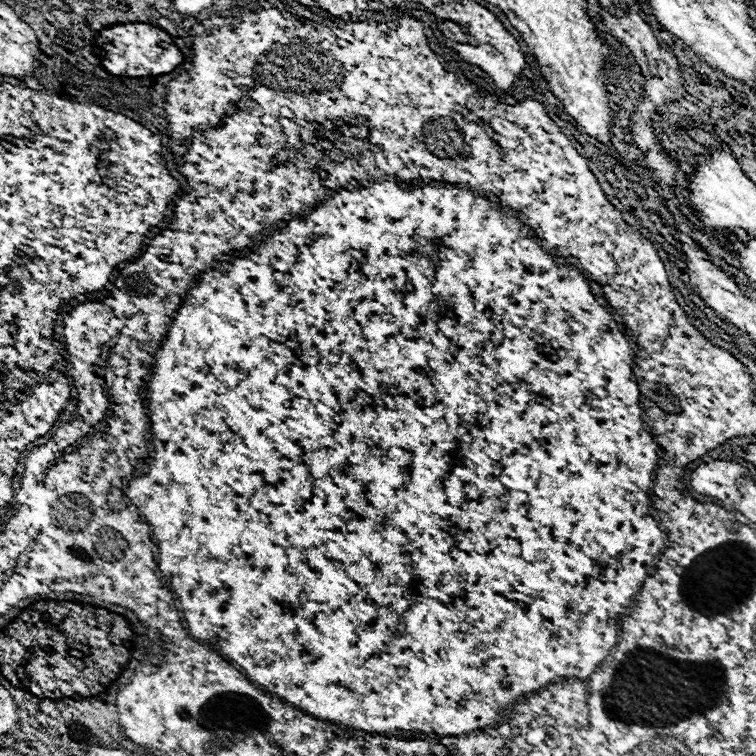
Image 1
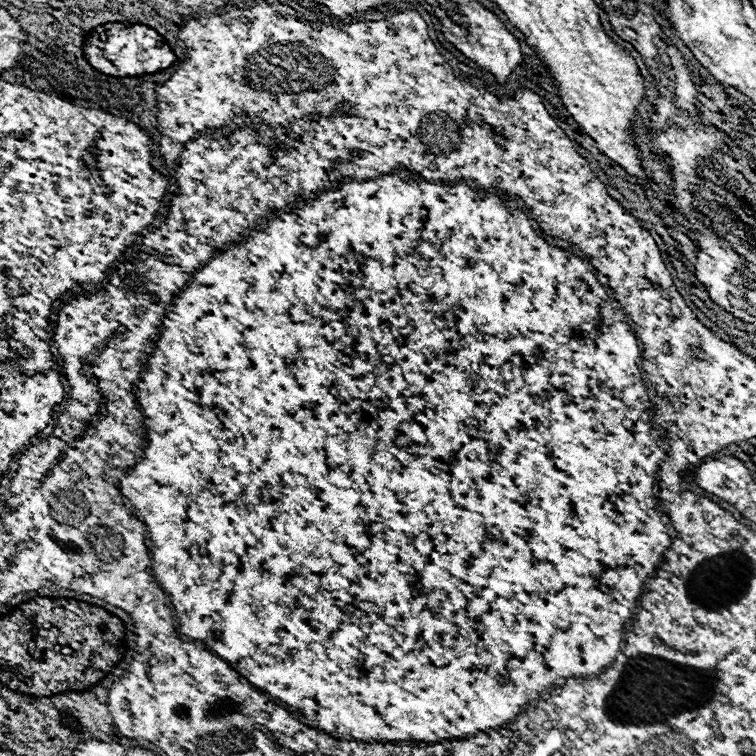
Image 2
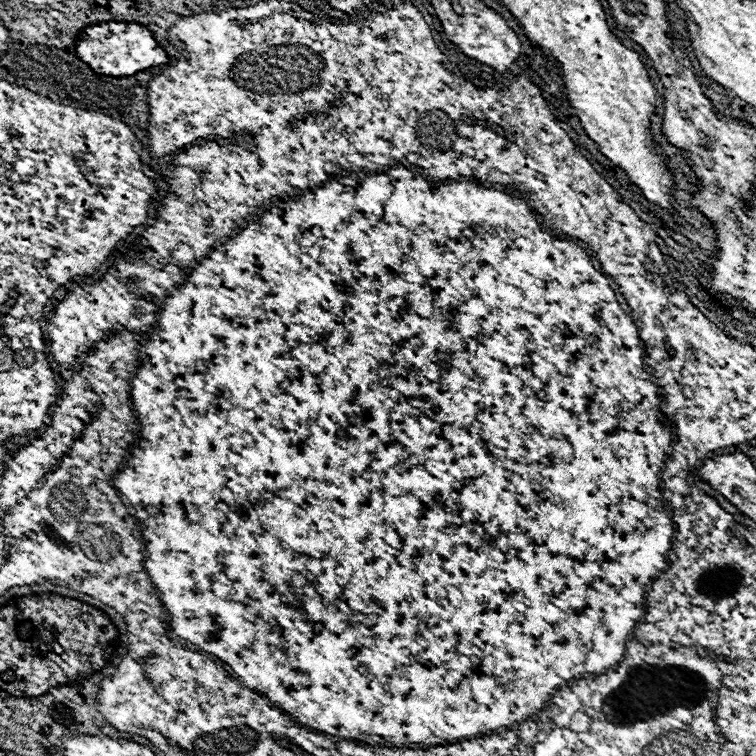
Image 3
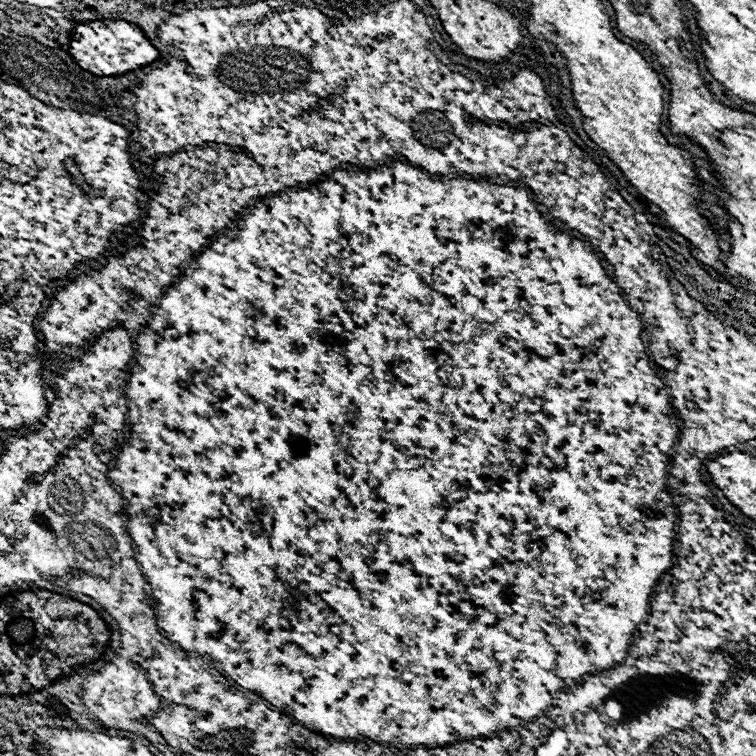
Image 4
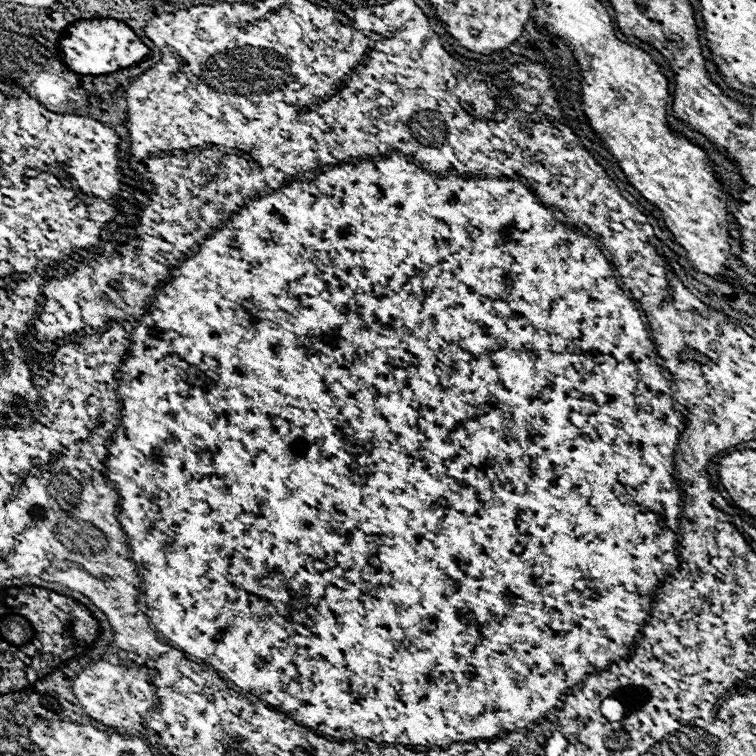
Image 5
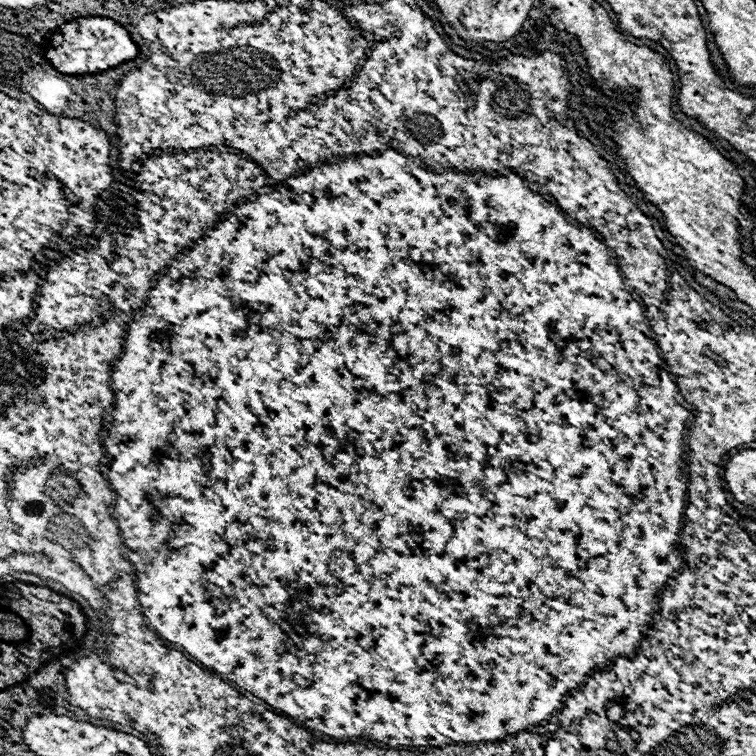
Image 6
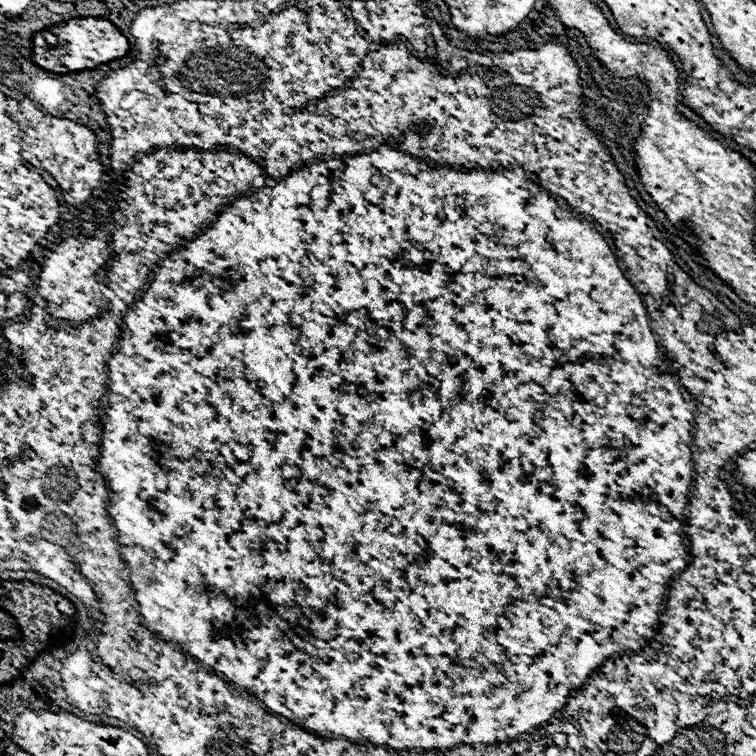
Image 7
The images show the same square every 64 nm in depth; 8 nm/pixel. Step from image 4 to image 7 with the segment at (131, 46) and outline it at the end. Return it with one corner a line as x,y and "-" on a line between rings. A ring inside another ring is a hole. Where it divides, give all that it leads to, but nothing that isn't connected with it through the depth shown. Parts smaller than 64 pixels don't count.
72,18
68,22
58,22
46,28
58,38
58,44
46,44
42,40
42,32
36,32
32,36
32,62
44,70
56,72
56,74
68,74
74,70
88,70
96,68
100,64
108,64
112,60
118,60
128,54
130,46
128,40
120,34
120,30
110,24
104,18

